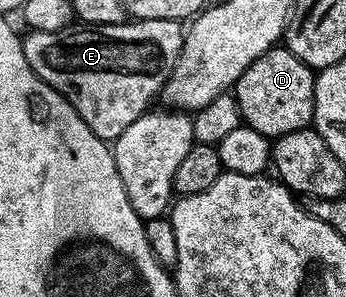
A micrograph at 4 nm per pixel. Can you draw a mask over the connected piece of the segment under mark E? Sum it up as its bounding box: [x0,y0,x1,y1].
[23,19,185,141]

